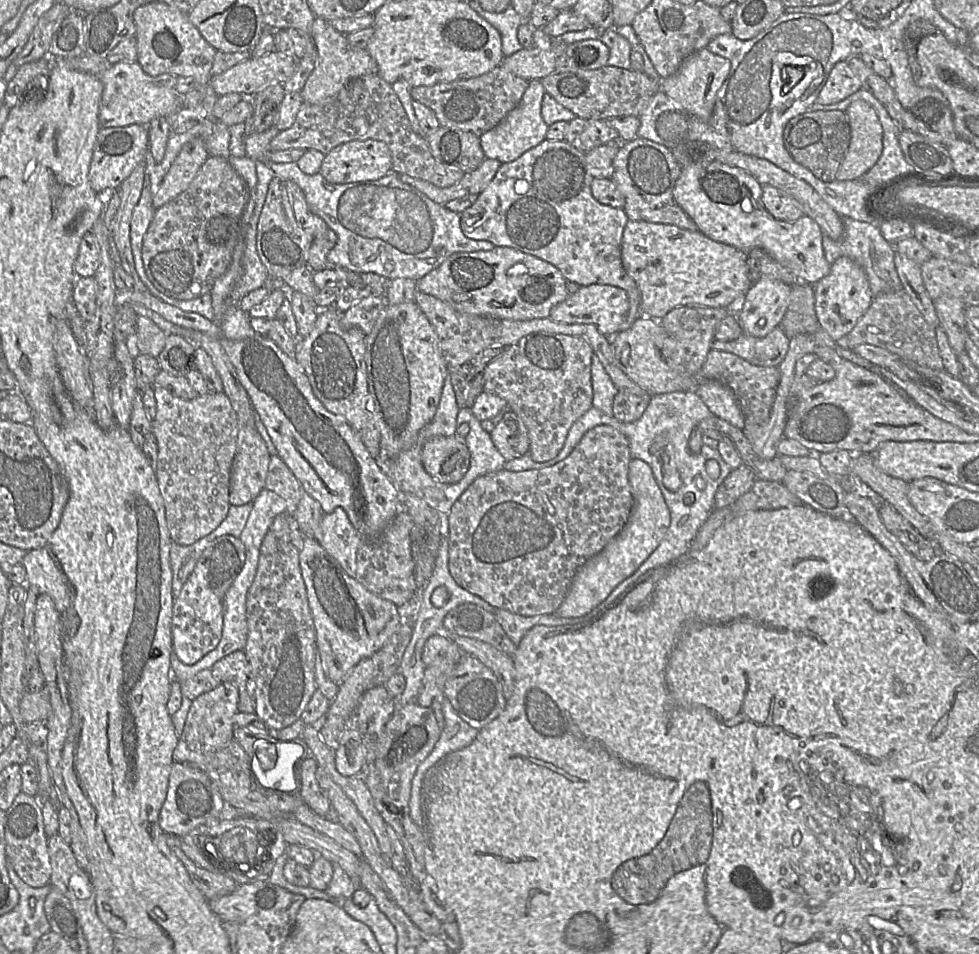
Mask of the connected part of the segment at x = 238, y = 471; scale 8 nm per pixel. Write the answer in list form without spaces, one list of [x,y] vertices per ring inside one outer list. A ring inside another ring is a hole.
[[[240,427],[230,473],[231,506],[252,503],[264,489],[270,457],[267,445],[258,430],[255,427]]]

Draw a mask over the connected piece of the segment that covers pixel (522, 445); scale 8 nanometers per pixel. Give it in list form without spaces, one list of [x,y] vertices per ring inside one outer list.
[[[505,414],[490,433],[490,437],[506,462],[520,458],[529,452],[529,439],[524,422],[508,422]]]

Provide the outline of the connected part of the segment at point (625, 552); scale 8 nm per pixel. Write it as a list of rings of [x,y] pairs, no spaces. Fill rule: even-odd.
[[[632,459],[629,463],[628,479],[634,505],[627,523],[603,550],[577,569],[563,602],[554,612],[557,616],[580,618],[588,615],[604,602],[621,582],[636,572],[666,535],[671,515],[651,467],[640,459]]]

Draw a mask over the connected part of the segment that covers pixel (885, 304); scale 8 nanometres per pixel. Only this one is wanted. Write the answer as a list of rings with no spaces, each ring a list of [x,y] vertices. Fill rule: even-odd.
[[[904,289],[875,296],[855,327],[837,340],[836,344],[850,350],[858,345],[870,344],[913,361],[919,366],[944,370],[935,329],[927,323]]]

